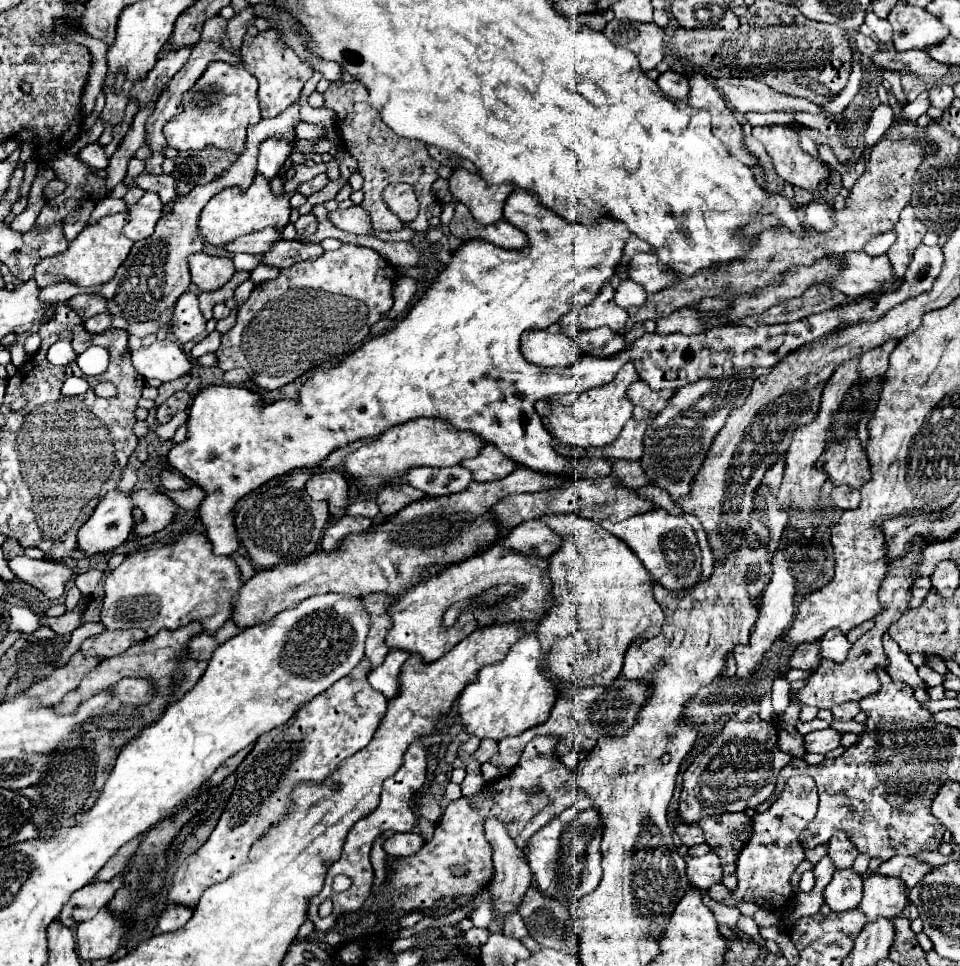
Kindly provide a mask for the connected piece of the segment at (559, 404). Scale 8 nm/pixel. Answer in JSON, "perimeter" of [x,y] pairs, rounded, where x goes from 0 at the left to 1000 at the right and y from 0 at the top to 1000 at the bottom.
{"perimeter":[[[656,375],[646,381],[646,385],[642,387],[642,391],[635,398],[617,402],[598,414],[594,412],[594,416],[585,416],[588,414],[585,410],[575,412],[573,418],[577,424],[571,429],[571,437],[573,437],[577,451],[583,458],[604,462],[604,464],[617,464],[617,462],[627,464],[627,462],[640,458],[642,451],[646,449],[646,445],[650,443],[650,439],[658,433],[660,420],[652,414],[652,402],[663,393],[665,393],[665,387],[660,383],[660,377]]]}

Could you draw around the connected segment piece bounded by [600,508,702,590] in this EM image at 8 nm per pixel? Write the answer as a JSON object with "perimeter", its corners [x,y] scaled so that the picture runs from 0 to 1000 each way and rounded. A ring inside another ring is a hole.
{"perimeter":[[[681,526],[675,530],[669,530],[665,534],[658,534],[650,540],[638,542],[627,540],[629,549],[652,561],[658,571],[669,580],[671,588],[679,594],[681,602],[690,605],[696,611],[713,611],[721,609],[729,600],[729,567],[723,549],[710,534],[700,534],[692,526]]]}

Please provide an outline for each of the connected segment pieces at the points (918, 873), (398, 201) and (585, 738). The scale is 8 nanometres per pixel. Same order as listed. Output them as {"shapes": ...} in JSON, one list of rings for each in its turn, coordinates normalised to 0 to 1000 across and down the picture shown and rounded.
{"shapes":[[[[931,886],[929,890],[919,892],[915,896],[913,905],[917,905],[917,907],[933,907],[935,911],[942,911],[944,919],[950,919],[969,901],[971,901],[971,896],[960,894],[960,892],[952,890],[950,886]]],[[[406,190],[400,195],[398,205],[419,232],[429,230],[435,224],[435,207],[427,190]]],[[[644,702],[638,706],[638,710],[610,710],[606,712],[600,720],[585,720],[581,723],[573,743],[567,749],[560,749],[556,754],[550,754],[548,758],[540,762],[529,762],[519,768],[519,778],[510,785],[510,791],[515,793],[525,793],[525,795],[535,795],[544,783],[546,772],[558,764],[558,762],[579,762],[581,764],[581,781],[590,783],[596,776],[610,776],[615,778],[625,762],[650,762],[654,754],[663,747],[663,737],[667,737],[667,729],[671,729],[671,716],[675,708],[667,708],[667,704],[650,704]]]]}

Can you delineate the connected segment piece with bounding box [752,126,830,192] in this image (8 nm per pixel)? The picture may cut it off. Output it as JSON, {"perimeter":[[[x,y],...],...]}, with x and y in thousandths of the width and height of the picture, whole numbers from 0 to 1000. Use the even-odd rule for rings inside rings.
{"perimeter":[[[821,130],[785,133],[783,141],[796,149],[808,180],[825,193],[848,199],[852,190],[865,182],[865,178],[850,164],[833,153],[831,141]]]}

